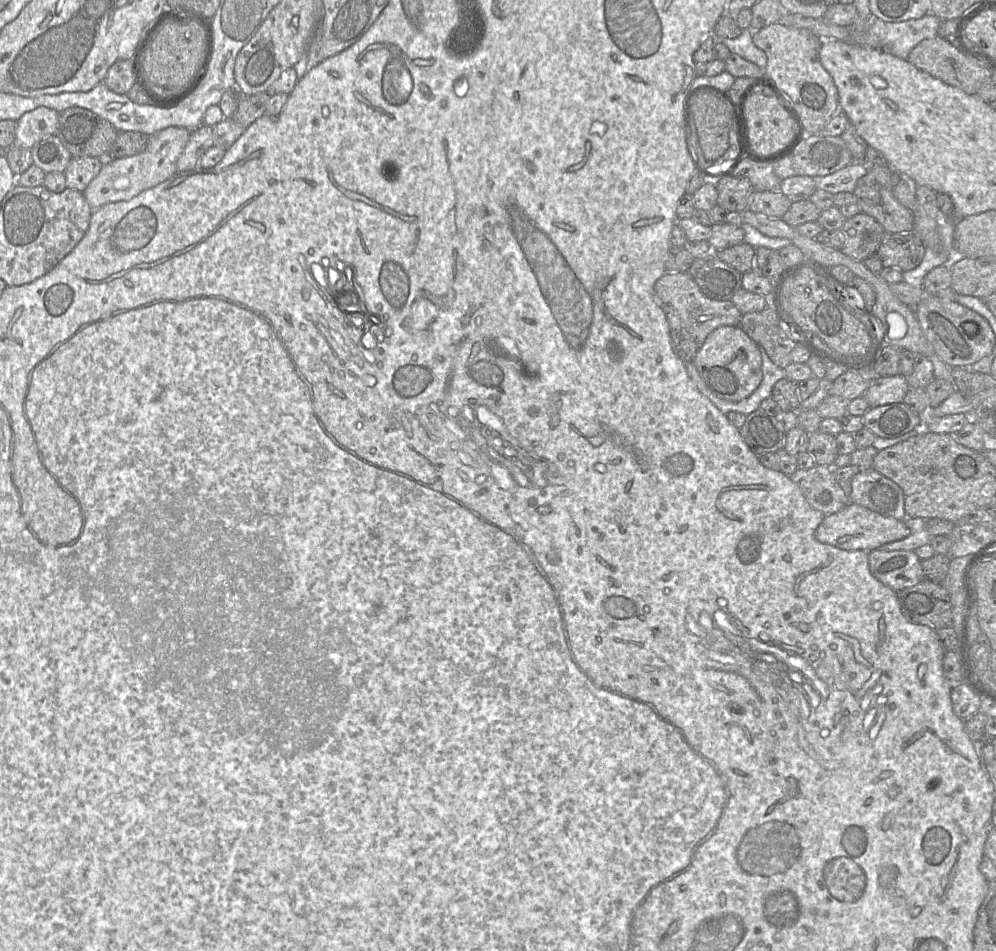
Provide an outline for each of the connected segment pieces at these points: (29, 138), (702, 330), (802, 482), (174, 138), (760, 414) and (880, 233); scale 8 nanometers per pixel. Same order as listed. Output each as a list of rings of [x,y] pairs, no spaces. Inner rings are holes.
[[[37,107],[24,113],[16,122],[14,145],[31,149],[37,142],[56,131],[59,113],[47,107]]]
[[[665,272],[654,285],[670,329],[674,353],[685,363],[692,362],[707,336],[720,326],[739,325],[742,313],[731,301],[716,301],[705,296],[688,272]]]
[[[816,465],[810,469],[797,469],[789,477],[799,486],[807,503],[825,516],[840,511],[850,503],[832,467]]]
[[[168,127],[150,135],[145,151],[130,157],[113,159],[102,165],[95,177],[82,192],[93,208],[100,208],[108,203],[130,200],[141,192],[155,187],[177,173],[177,160],[184,151],[191,131],[184,127]]]
[[[760,409],[746,415],[739,433],[756,455],[776,452],[785,446],[786,434],[778,430],[773,416]]]
[[[864,213],[846,219],[840,231],[843,234],[840,250],[855,261],[876,255],[885,235],[880,223]]]

